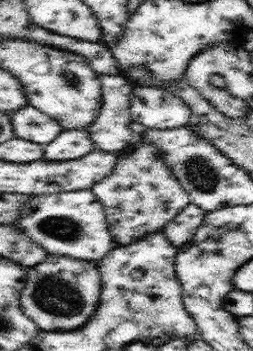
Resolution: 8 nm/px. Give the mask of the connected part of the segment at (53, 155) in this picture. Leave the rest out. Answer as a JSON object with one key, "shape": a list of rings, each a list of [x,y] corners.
{"shape":[[[89,128],[65,130],[55,142],[45,148],[45,159],[52,161],[83,158],[97,149]]]}

